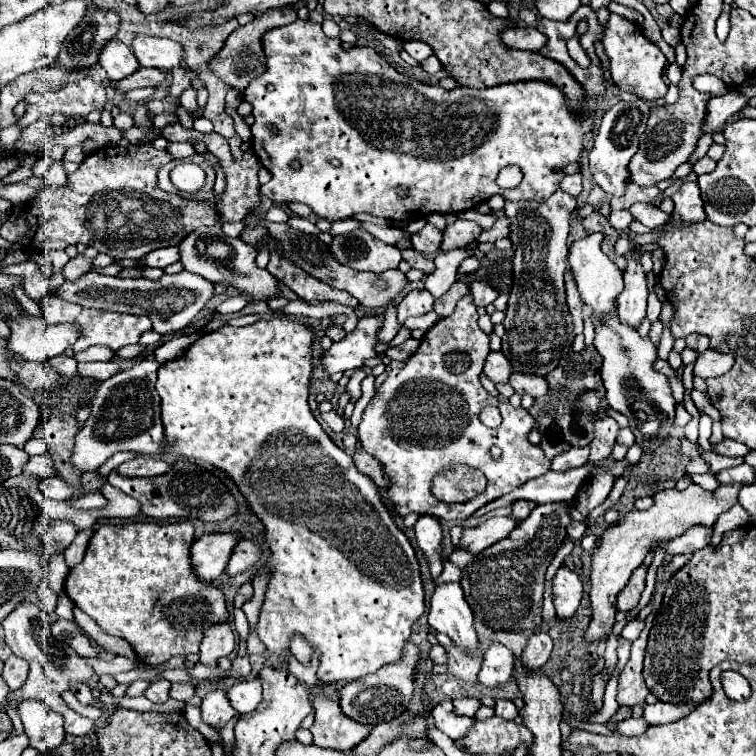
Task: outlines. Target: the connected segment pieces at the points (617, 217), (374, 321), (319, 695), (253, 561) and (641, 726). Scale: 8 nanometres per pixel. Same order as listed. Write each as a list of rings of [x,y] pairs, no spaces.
[[[630,210],[610,212],[608,222],[610,222],[610,226],[616,228],[616,230],[628,230],[628,226],[630,226],[630,222],[632,222],[632,214],[630,214]]]
[[[362,316],[358,320],[358,326],[354,332],[346,334],[340,342],[332,344],[330,350],[324,352],[322,358],[322,366],[328,374],[336,374],[336,372],[346,372],[346,370],[358,370],[364,366],[364,360],[374,358],[376,356],[376,346],[378,346],[378,330],[384,326],[384,316]]]
[[[320,684],[320,690],[312,692],[312,702],[316,720],[310,732],[316,746],[348,752],[366,740],[370,726],[358,724],[342,712],[340,696],[334,684]]]
[[[242,538],[240,544],[236,546],[236,552],[232,552],[232,558],[228,562],[228,568],[226,568],[226,574],[230,576],[236,576],[240,572],[246,572],[248,568],[256,566],[258,560],[262,558],[262,550],[248,538]]]
[[[628,718],[628,720],[624,720],[624,722],[620,722],[618,724],[618,732],[620,734],[624,734],[624,736],[640,736],[640,734],[644,734],[644,730],[648,728],[650,724],[646,722],[646,718]]]

